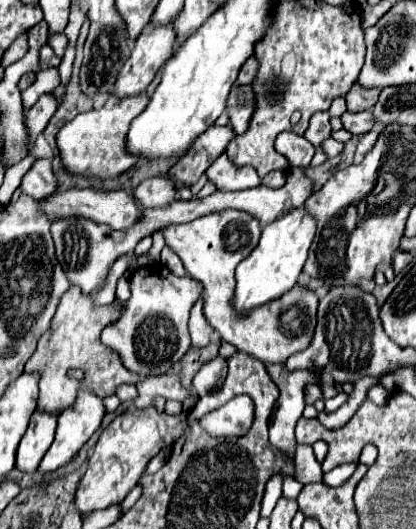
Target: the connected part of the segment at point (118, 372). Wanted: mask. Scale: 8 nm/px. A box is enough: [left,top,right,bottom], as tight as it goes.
[25,285,139,413]

